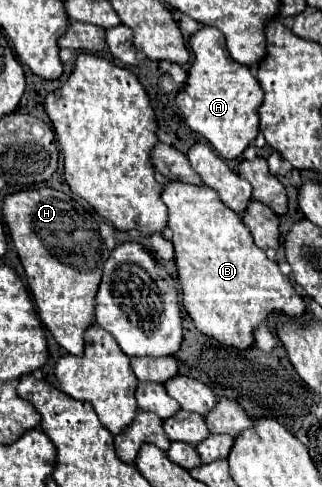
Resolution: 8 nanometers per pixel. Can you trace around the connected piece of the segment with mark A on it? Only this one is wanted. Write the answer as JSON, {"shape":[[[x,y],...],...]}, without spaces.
{"shape":[[[203,25],[191,35],[193,63],[187,71],[183,89],[175,95],[175,103],[185,117],[185,123],[201,133],[217,151],[221,159],[235,159],[255,139],[259,129],[257,107],[263,101],[259,81],[253,77],[247,65],[237,63],[225,49],[225,37],[219,29]]]}

